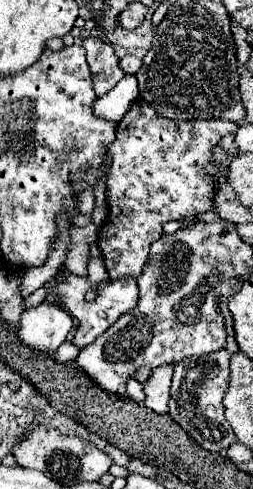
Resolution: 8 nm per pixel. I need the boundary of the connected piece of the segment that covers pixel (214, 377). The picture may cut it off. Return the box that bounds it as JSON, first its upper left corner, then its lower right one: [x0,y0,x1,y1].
[169,349,235,451]

